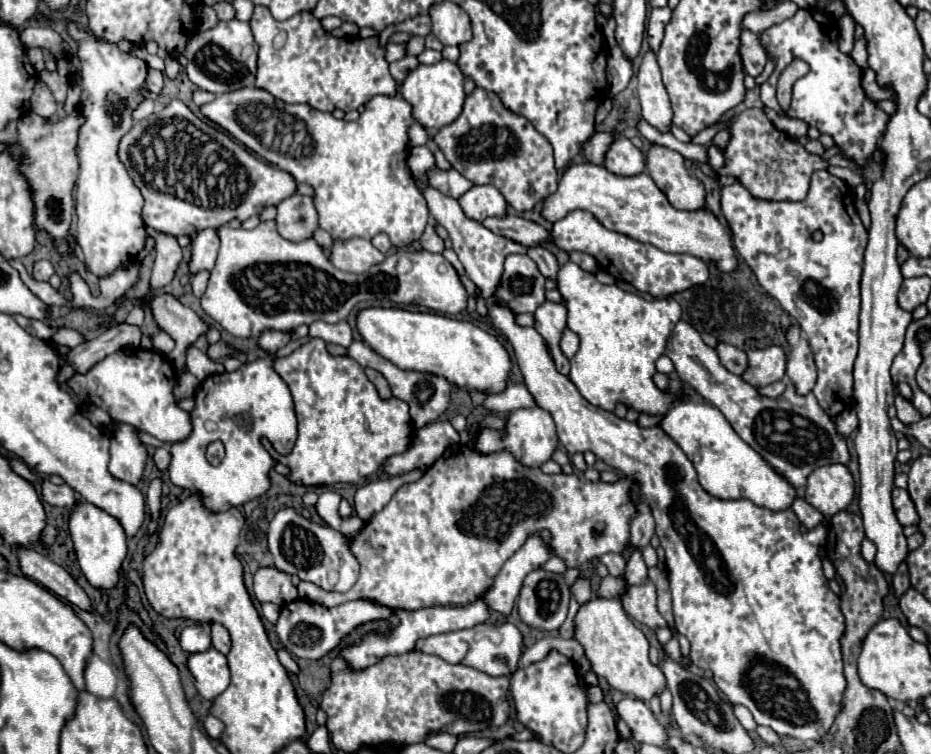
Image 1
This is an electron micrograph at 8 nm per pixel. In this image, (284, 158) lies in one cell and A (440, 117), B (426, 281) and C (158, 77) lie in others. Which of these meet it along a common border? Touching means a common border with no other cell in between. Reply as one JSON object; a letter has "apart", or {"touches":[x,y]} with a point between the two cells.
{"A":{"touches":[409,103]},"B":{"touches":[401,248]},"C":"apart"}

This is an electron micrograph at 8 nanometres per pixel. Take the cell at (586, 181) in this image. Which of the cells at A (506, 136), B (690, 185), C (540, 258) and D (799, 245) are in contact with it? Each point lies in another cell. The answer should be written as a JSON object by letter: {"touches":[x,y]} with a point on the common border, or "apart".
{"A":{"touches":[555,190]},"B":{"touches":[667,196]},"C":"apart","D":{"touches":[732,237]}}

